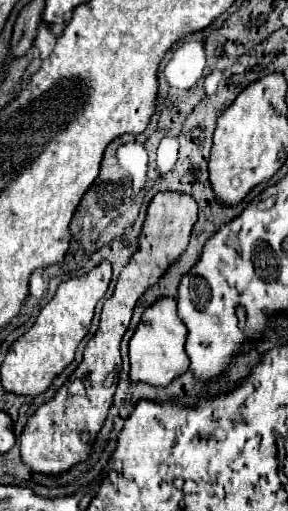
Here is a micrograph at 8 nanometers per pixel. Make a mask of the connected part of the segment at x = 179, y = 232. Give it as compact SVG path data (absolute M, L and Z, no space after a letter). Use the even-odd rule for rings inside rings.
M159 192L151 200L147 208L147 218L137 238L137 252L133 254L129 264L121 270L111 300L103 304L99 328L93 334L93 340L89 340L89 344L85 346L83 362L69 376L69 382L61 386L49 402L45 402L35 410L35 414L27 420L23 428L21 458L31 470L41 474L61 474L89 456L93 438L99 432L107 416L107 410L113 402L117 378L121 372L119 342L125 330L129 328L133 306L139 300L139 296L149 286L153 286L165 274L165 270L183 254L195 222L197 222L197 202L193 202L189 194ZM75 380L83 384L83 390L79 394L71 390L71 384Z

